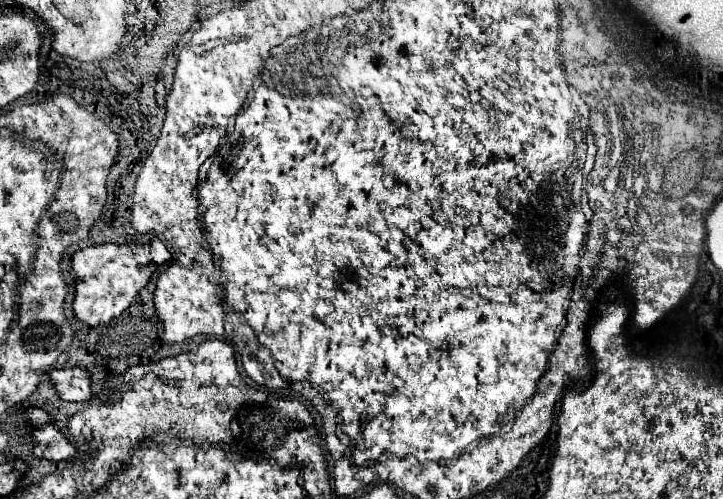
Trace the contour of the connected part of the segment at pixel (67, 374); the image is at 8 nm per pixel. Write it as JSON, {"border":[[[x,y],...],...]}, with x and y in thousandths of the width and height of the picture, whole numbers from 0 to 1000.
{"border":[[[111,733],[91,737],[91,741],[72,741],[69,758],[77,770],[83,798],[89,798],[94,806],[124,802],[130,794],[124,745],[111,737]]]}

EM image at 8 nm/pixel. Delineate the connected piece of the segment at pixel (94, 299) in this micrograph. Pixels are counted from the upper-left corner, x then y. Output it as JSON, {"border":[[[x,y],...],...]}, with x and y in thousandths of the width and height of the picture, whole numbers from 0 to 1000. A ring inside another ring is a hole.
{"border":[[[210,477],[202,489],[138,489],[102,505],[100,549],[105,553],[102,629],[122,653],[147,649],[166,633],[205,569],[207,553],[235,521],[235,505],[221,477]]]}

